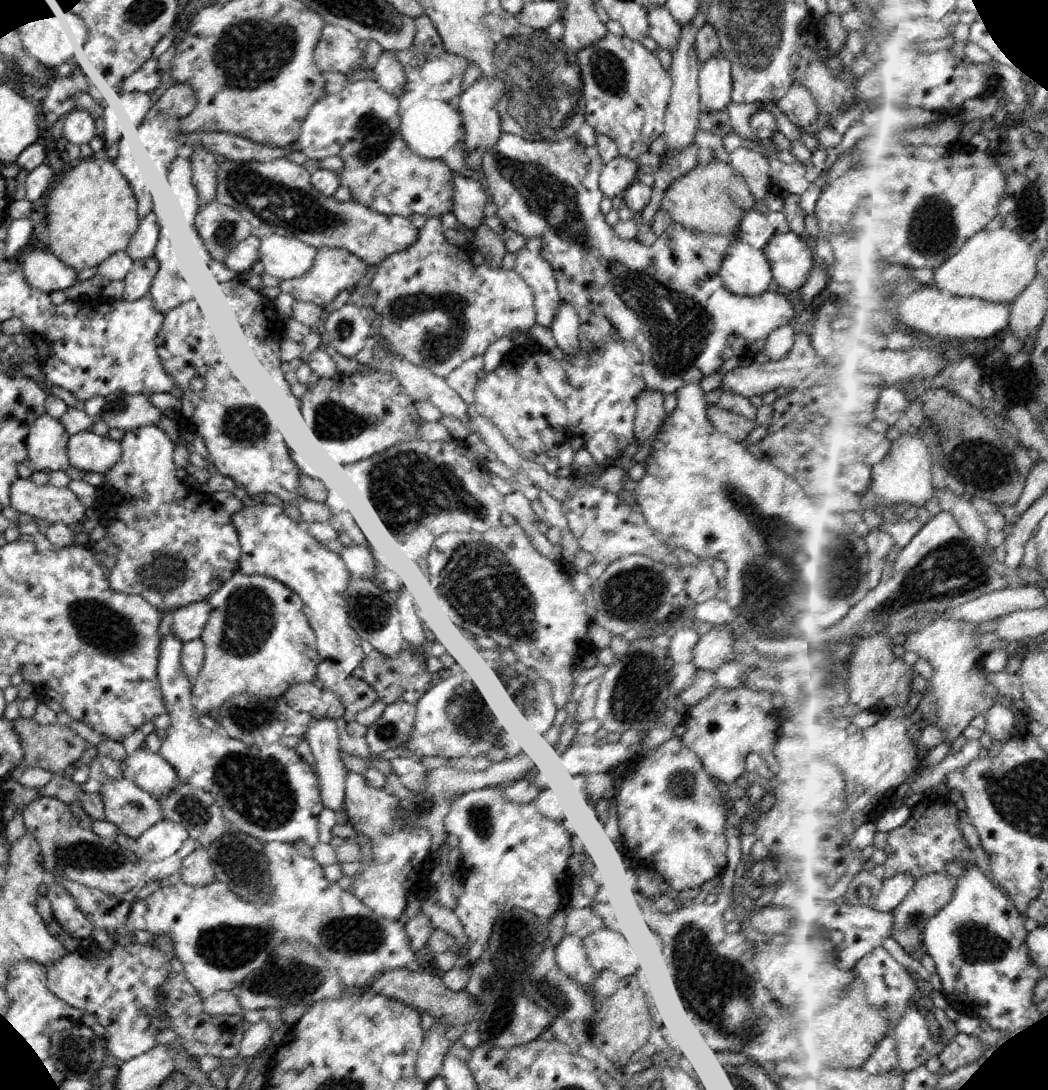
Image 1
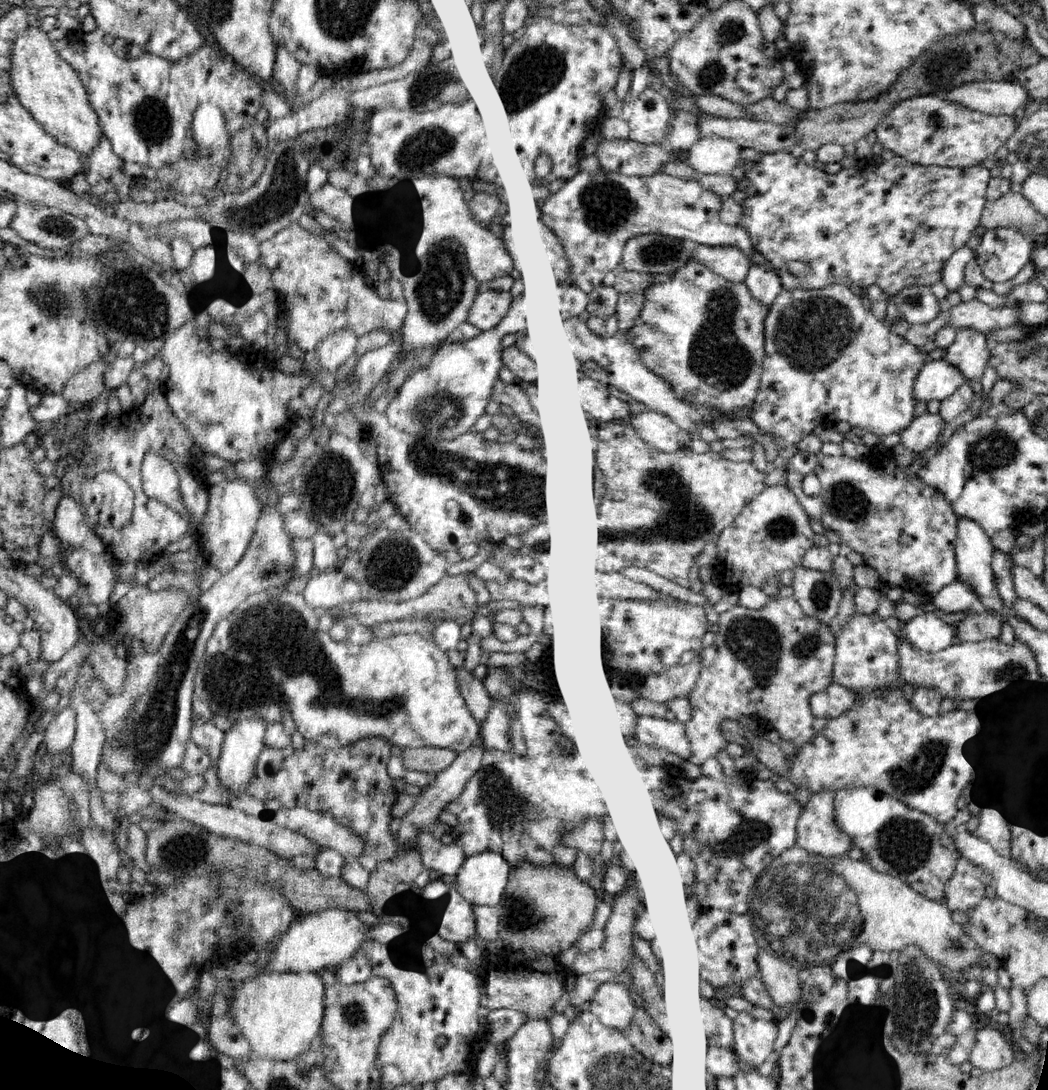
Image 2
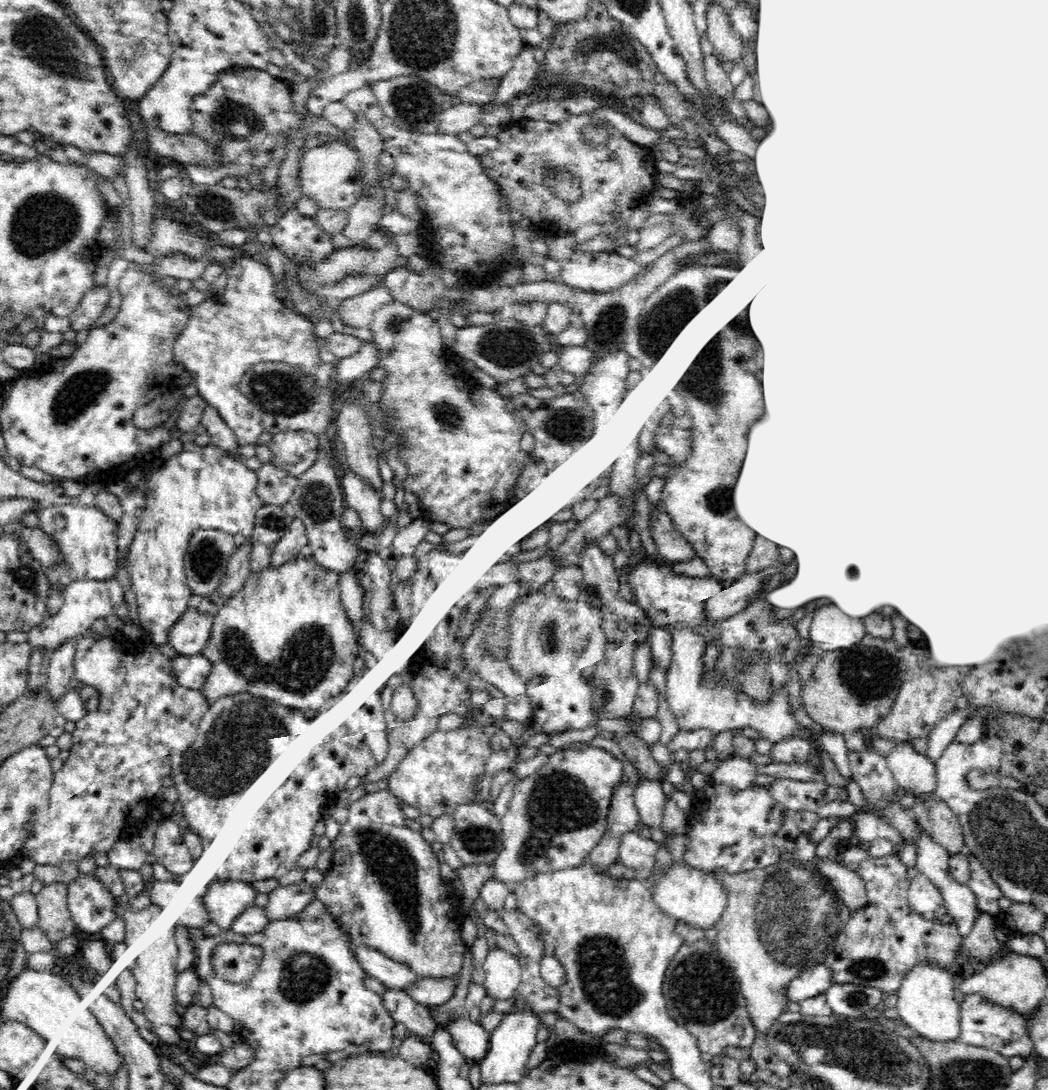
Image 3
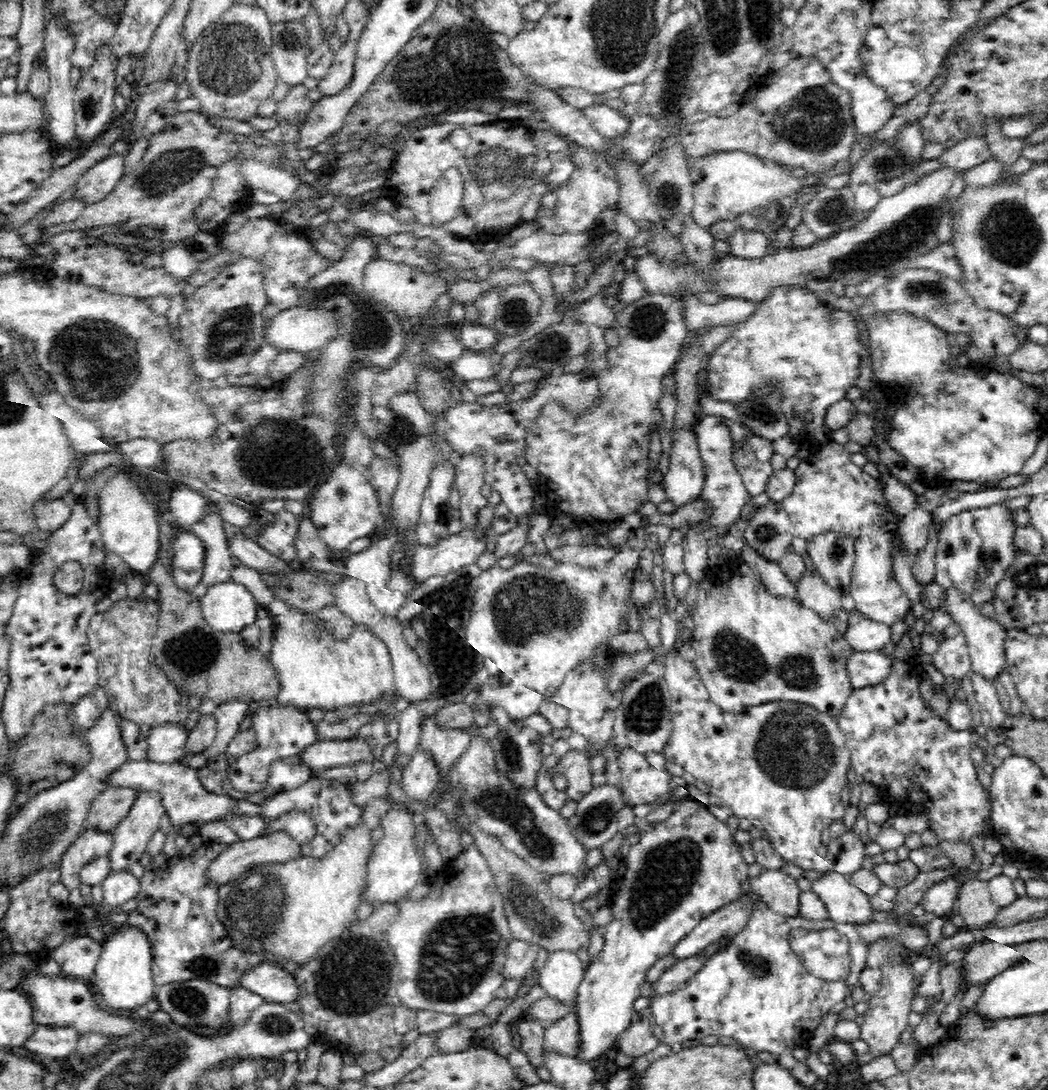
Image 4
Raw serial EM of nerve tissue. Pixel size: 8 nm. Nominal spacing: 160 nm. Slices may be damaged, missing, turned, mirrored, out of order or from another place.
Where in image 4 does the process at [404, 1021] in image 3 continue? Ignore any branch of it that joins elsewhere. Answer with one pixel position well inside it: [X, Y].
[676, 977]

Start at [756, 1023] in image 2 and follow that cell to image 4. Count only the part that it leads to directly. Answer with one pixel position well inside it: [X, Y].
[118, 888]

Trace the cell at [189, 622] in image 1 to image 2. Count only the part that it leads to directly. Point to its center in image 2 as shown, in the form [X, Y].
[763, 281]

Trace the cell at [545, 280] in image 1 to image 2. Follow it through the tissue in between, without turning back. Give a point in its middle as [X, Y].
[659, 732]

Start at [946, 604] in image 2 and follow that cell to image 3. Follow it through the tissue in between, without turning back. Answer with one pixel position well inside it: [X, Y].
[429, 992]

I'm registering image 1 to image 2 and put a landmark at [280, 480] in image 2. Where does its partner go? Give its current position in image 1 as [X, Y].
[677, 734]

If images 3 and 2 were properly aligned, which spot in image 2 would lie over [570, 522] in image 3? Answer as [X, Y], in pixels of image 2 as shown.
[466, 565]

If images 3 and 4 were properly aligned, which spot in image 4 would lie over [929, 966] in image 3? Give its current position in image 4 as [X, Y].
[119, 965]

